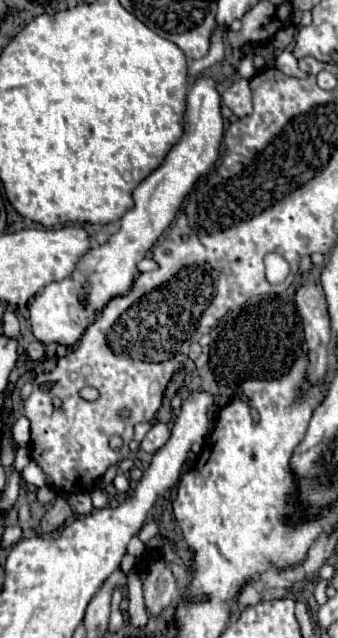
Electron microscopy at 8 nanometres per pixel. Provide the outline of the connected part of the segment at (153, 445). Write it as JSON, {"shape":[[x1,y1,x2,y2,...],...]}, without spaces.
{"shape":[[157,421,157,423,153,423,153,427,145,435,145,439,141,441,141,449,147,453,155,453,159,447,163,447,163,443,167,443,169,435,171,435,169,427,165,423]]}

